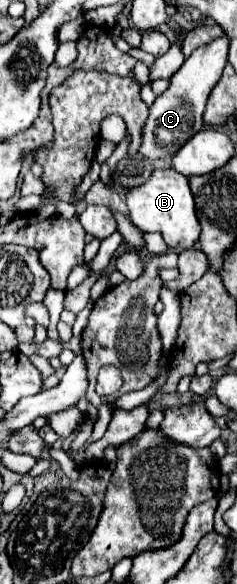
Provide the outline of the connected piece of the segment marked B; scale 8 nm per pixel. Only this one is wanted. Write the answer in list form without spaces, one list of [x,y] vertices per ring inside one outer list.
[[[158,169],[150,175],[150,179],[140,185],[132,187],[126,205],[130,209],[130,219],[140,231],[158,231],[164,235],[164,241],[174,251],[184,251],[196,247],[200,239],[200,221],[196,215],[196,201],[188,179],[174,169]]]

